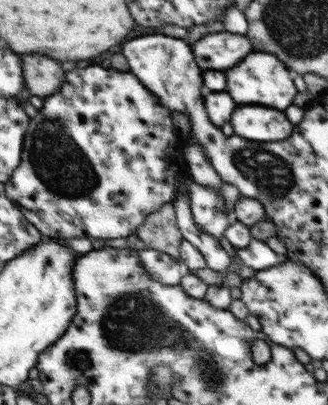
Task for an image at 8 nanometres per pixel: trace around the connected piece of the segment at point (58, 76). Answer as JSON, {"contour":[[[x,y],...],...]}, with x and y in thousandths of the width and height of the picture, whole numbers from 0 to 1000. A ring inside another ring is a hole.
{"contour":[[[73,136],[67,180],[79,220],[128,242],[171,230],[192,212],[204,185],[183,156],[140,136]]]}

